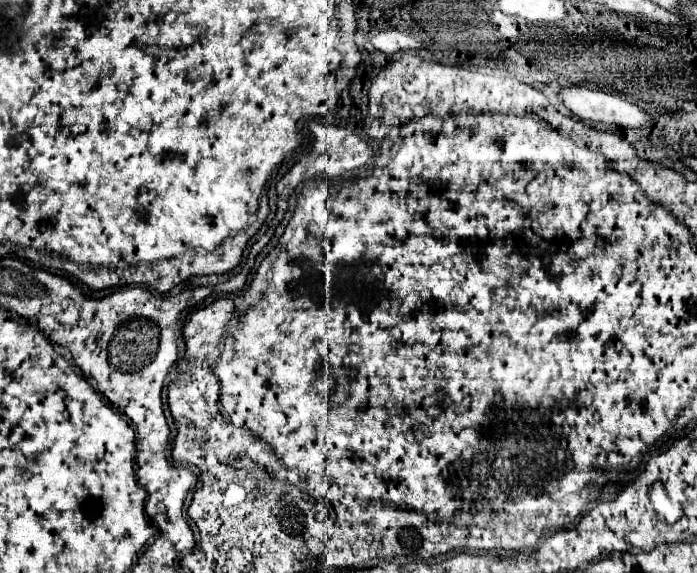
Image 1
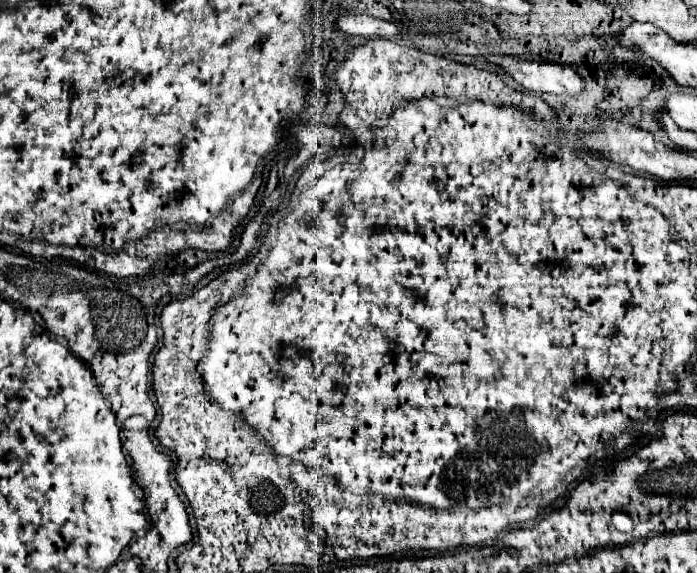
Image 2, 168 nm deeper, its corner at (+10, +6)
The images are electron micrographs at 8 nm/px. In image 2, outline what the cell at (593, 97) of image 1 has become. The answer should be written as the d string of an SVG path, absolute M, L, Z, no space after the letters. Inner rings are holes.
M486 56L486 60L504 66L506 72L510 72L518 80L518 84L534 92L554 92L554 94L578 96L578 92L582 92L582 88L586 86L586 80L582 80L582 76L574 72L574 68L558 68L558 64L538 64L538 60L522 60L522 58L510 60L510 56Z

